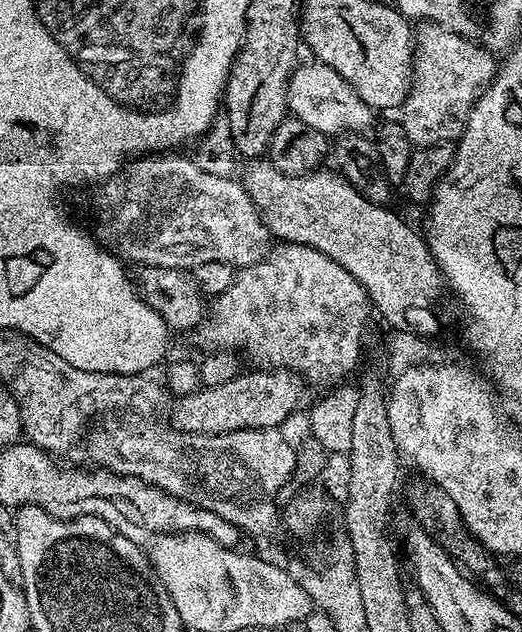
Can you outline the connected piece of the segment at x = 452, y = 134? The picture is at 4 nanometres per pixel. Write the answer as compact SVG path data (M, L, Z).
M421 23L414 32L412 85L398 109L400 125L413 149L459 140L478 98L496 77L497 67L497 57L480 44L437 24Z

